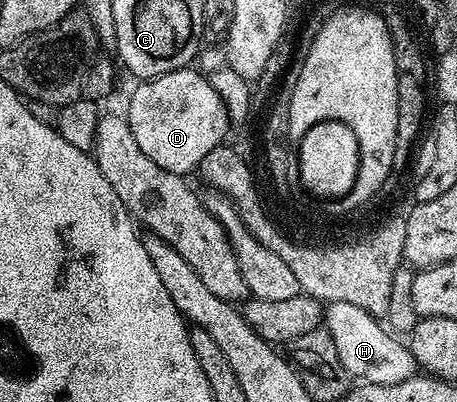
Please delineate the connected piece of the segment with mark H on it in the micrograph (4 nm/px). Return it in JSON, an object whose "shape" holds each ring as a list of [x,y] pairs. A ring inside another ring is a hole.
{"shape":[[[354,303],[329,304],[322,322],[333,337],[340,366],[349,378],[361,377],[359,380],[366,385],[389,385],[417,376],[418,366],[407,344],[380,324],[372,314],[362,311],[362,307],[354,307]]]}

